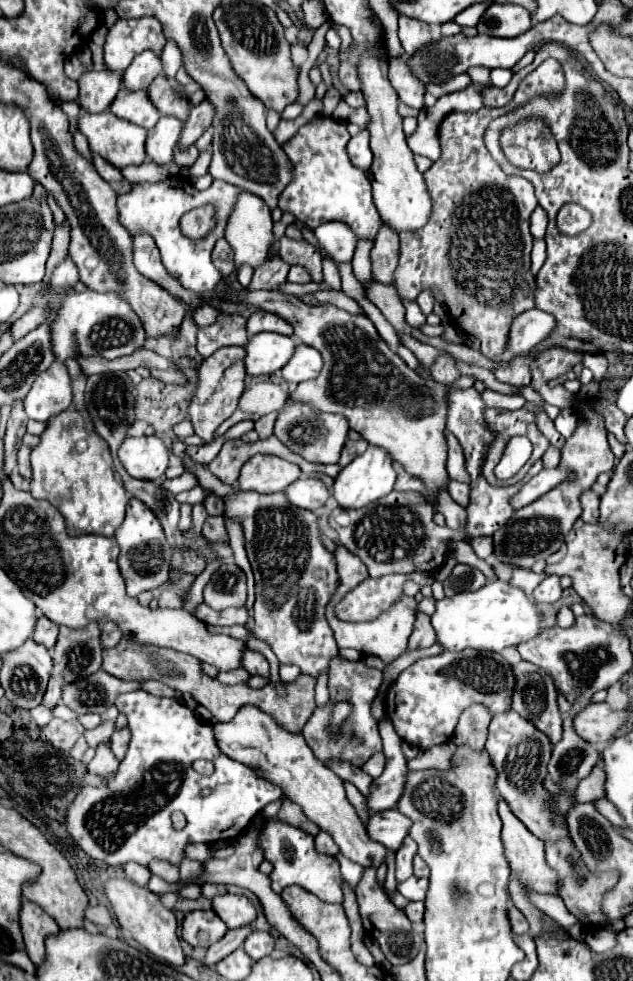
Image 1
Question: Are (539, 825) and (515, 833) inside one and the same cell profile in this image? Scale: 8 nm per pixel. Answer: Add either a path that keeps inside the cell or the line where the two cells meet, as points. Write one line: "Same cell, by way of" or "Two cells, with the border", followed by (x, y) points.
Two cells, with the border (500, 797), (505, 799), (514, 817), (517, 817), (518, 821), (521, 821), (522, 825), (525, 825), (531, 834), (534, 834), (544, 842), (548, 864)

